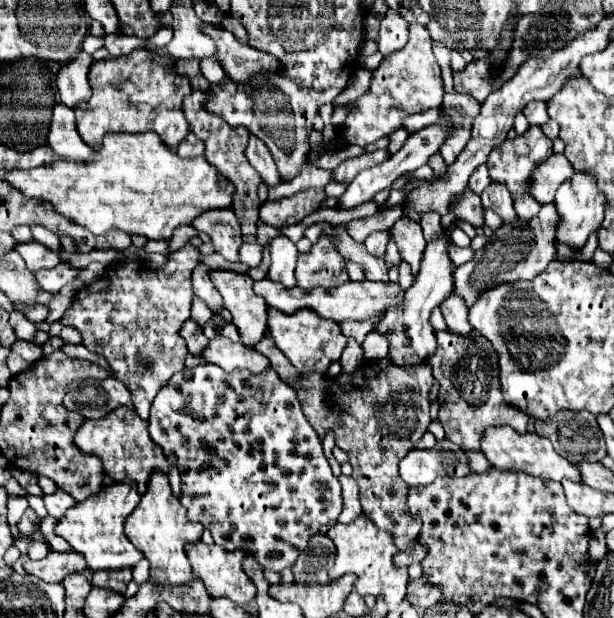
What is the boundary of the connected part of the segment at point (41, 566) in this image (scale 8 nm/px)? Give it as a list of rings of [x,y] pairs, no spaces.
[[[50,551],[42,561],[26,561],[26,573],[46,583],[62,583],[70,573],[84,573],[86,561],[76,551]]]

